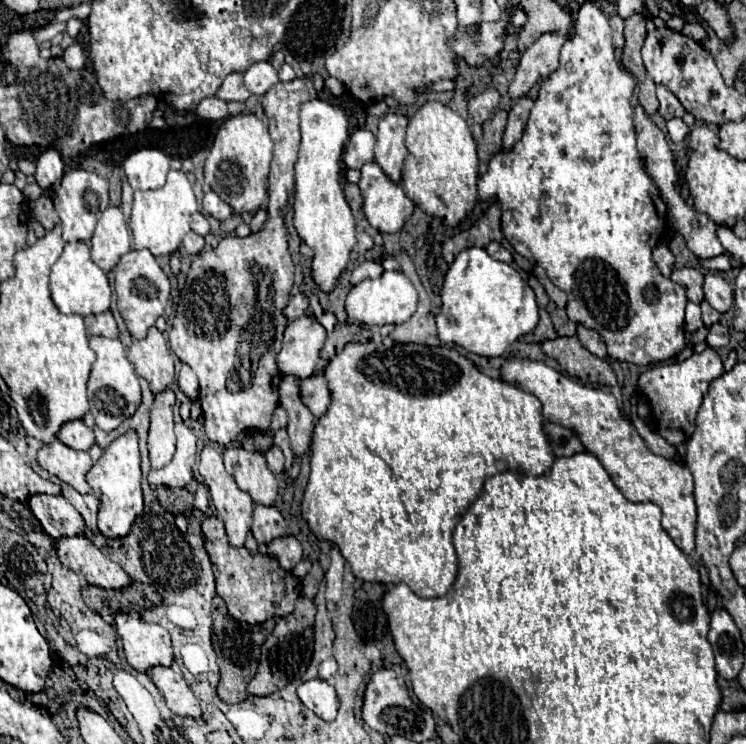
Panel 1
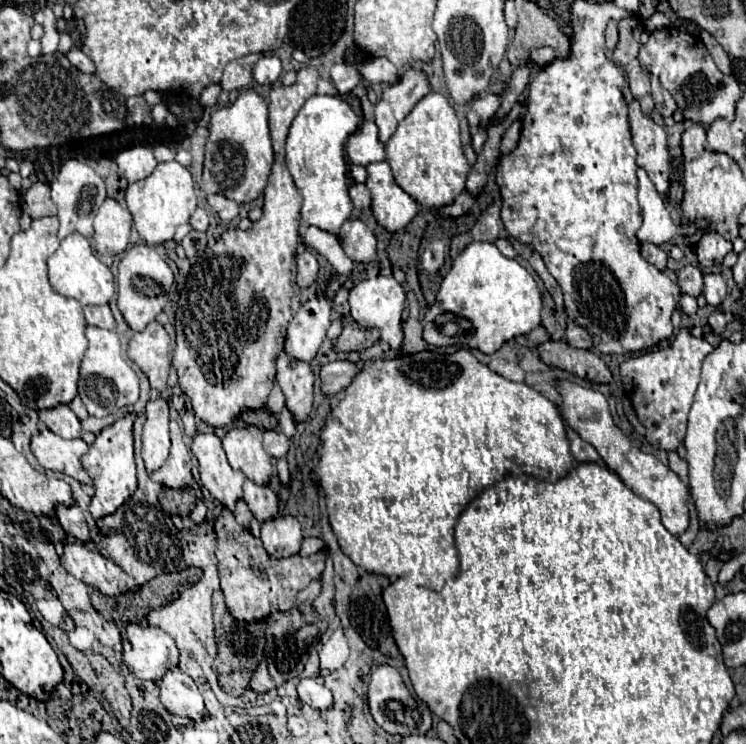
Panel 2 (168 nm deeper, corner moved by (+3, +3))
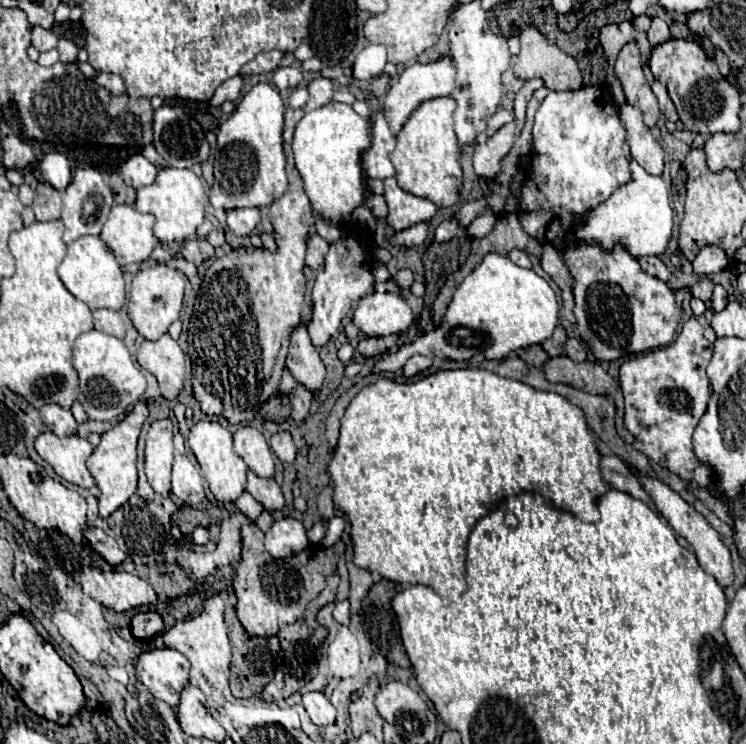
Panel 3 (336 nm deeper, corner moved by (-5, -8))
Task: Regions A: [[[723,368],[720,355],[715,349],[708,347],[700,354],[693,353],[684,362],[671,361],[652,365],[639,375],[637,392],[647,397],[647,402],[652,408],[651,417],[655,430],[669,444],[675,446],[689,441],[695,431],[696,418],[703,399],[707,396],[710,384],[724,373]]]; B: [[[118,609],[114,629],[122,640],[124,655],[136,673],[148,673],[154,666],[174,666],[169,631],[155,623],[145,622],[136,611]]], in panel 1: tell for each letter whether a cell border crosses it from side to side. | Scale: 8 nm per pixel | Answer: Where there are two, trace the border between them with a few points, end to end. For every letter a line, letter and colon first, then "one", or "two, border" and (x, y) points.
A: one
B: one

